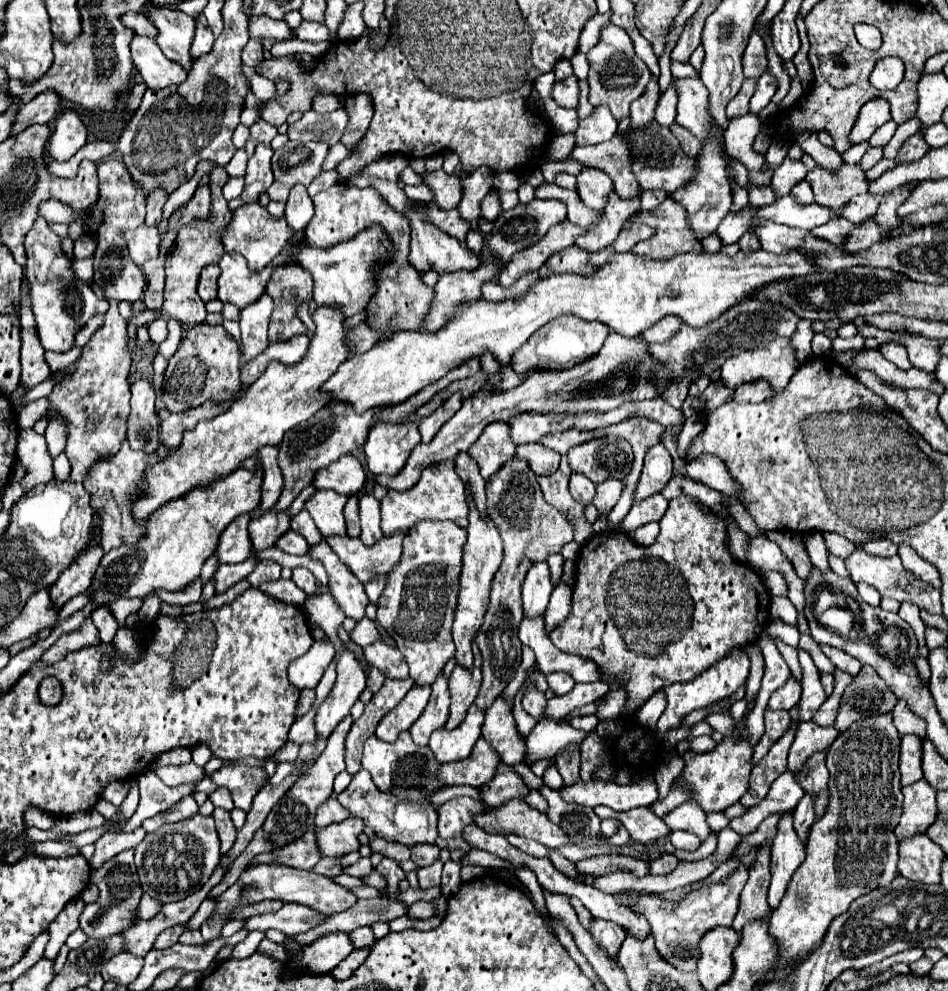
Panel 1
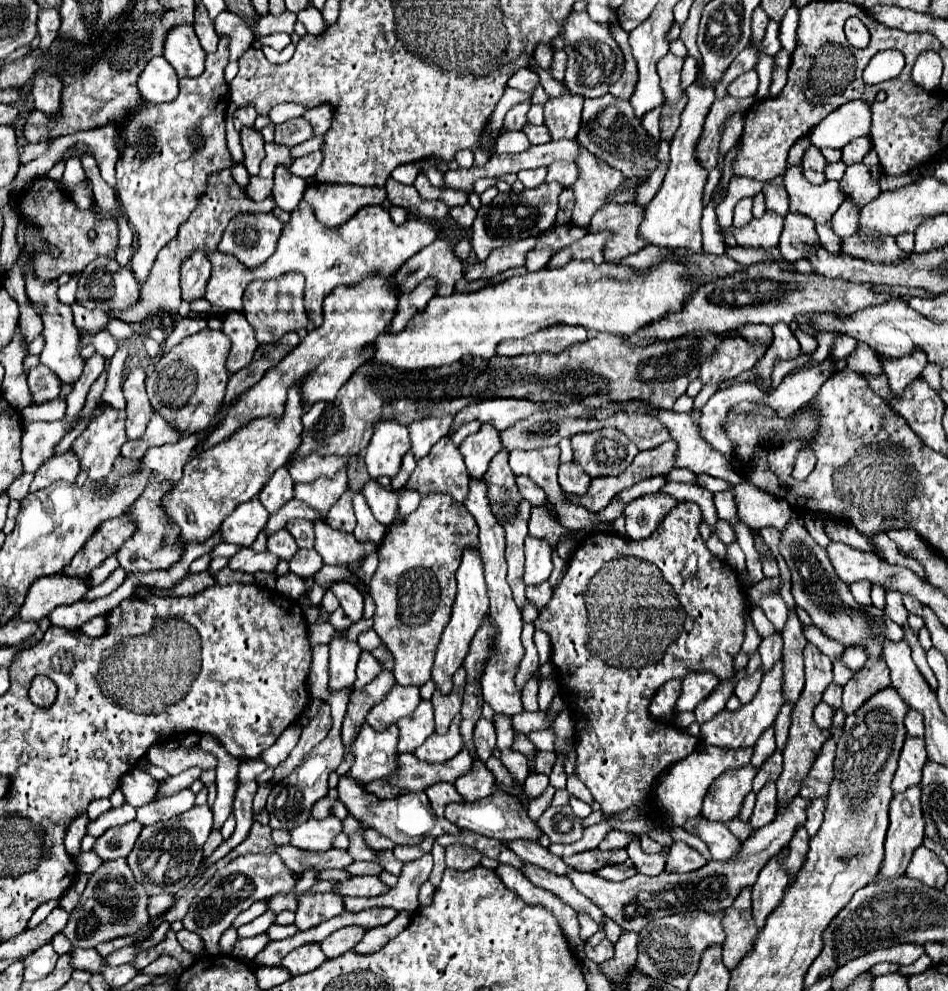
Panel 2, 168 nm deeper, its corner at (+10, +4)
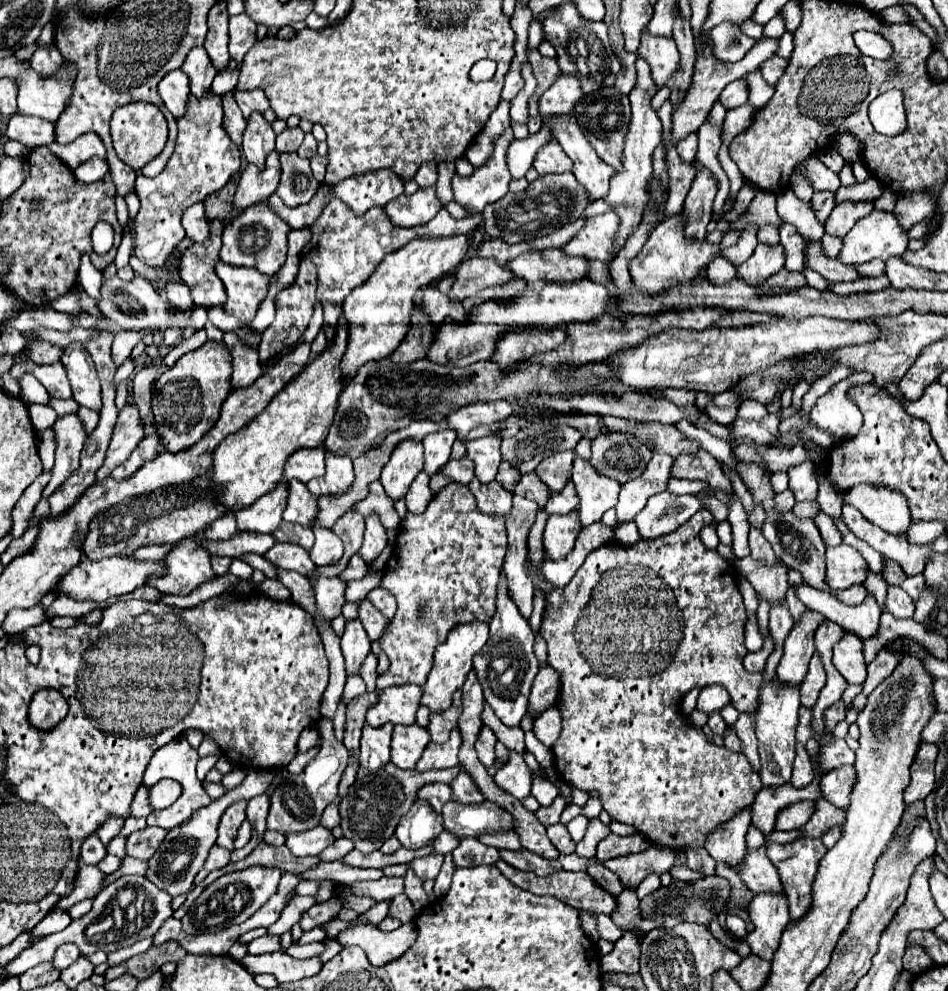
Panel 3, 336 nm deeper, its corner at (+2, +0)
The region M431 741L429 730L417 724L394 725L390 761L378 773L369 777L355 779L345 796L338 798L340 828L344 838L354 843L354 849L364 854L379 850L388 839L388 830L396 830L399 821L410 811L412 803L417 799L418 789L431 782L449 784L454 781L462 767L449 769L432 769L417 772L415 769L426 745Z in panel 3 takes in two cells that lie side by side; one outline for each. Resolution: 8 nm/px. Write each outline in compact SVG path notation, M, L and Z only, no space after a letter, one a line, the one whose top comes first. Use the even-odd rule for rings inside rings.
M417 724L394 725L390 761L402 770L415 769L426 745L431 741L429 730Z
M392 762L386 763L378 773L369 777L355 779L345 796L338 798L340 828L344 838L354 843L354 849L364 854L379 850L388 839L388 830L396 830L399 821L410 811L412 803L417 799L418 789L431 782L449 784L462 767L449 769L432 769L427 772L417 772L416 769L402 770Z

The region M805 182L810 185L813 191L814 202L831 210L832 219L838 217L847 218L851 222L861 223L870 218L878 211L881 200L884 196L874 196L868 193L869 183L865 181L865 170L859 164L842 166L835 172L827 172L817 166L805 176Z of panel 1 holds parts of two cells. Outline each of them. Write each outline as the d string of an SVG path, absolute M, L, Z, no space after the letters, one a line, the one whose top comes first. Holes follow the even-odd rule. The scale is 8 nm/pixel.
M859 164L842 166L835 172L827 172L817 166L805 176L805 182L813 191L814 202L831 210L832 219L839 217L839 212L854 197L865 194L869 183L865 181L865 170Z
M866 191L865 194L858 195L848 202L848 205L839 212L839 217L847 218L855 223L865 222L865 220L873 218L883 198L883 195L874 196Z

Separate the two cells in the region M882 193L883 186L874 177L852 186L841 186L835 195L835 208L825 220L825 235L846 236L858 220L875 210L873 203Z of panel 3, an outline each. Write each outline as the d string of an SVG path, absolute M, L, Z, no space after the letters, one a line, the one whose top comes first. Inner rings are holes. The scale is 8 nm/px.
M874 177L868 178L862 183L855 183L852 186L841 186L835 195L835 205L843 204L843 202L859 202L874 203L883 193L883 186L880 181Z
M843 202L843 204L835 205L830 213L830 217L825 220L825 235L836 236L842 238L848 234L848 231L854 227L864 216L868 216L874 209L873 203L859 202Z

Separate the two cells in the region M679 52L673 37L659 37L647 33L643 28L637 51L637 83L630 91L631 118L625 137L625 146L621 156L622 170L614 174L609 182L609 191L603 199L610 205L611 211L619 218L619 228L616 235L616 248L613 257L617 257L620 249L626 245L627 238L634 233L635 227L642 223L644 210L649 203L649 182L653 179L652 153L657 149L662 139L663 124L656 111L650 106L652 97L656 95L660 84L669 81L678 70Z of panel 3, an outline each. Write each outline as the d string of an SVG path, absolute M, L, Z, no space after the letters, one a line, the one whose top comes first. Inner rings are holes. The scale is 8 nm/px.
M647 27L642 30L637 57L645 59L650 65L652 79L658 83L669 81L681 61L673 37L649 34Z
M637 57L637 83L630 91L631 118L625 137L625 146L621 156L622 170L614 174L609 182L609 191L603 199L610 205L611 211L619 218L619 228L616 235L616 248L613 257L617 257L620 249L626 245L627 238L634 233L635 227L642 223L644 210L649 203L649 182L653 179L652 153L657 149L662 139L663 124L656 111L650 106L652 97L656 95L660 84L652 79L650 65L645 59Z

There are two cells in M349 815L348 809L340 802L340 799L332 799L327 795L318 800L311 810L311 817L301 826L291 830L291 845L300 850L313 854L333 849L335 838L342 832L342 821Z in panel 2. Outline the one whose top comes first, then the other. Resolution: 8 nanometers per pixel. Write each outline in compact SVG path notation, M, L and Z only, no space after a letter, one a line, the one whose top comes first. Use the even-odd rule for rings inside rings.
M328 795L318 800L311 810L311 817L318 820L323 820L327 816L337 816L340 820L344 820L348 815L348 809L340 802L340 799L333 800Z
M327 816L323 820L310 817L301 826L291 830L291 845L300 850L309 851L313 854L333 849L335 838L342 832L342 821L337 816Z

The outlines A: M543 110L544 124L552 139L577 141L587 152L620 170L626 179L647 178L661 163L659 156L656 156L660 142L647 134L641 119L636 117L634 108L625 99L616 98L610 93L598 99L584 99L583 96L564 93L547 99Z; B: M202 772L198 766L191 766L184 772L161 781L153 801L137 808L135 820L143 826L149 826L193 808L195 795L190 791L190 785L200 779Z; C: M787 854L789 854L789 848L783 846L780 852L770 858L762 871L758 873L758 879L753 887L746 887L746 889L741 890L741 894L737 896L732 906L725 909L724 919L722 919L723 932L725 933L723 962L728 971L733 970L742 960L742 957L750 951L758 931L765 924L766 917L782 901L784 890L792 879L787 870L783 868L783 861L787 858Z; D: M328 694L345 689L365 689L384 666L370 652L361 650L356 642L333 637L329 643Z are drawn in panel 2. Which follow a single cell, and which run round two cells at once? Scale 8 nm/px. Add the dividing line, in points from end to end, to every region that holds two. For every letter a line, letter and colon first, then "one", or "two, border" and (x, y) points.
A: two, border (585, 99), (582, 104), (581, 125), (576, 135), (577, 140)
B: two, border (189, 789), (182, 789), (165, 797), (154, 798)
C: two, border (753, 887), (751, 889), (750, 912), (758, 930)
D: two, border (362, 650), (356, 663), (356, 678), (352, 688)

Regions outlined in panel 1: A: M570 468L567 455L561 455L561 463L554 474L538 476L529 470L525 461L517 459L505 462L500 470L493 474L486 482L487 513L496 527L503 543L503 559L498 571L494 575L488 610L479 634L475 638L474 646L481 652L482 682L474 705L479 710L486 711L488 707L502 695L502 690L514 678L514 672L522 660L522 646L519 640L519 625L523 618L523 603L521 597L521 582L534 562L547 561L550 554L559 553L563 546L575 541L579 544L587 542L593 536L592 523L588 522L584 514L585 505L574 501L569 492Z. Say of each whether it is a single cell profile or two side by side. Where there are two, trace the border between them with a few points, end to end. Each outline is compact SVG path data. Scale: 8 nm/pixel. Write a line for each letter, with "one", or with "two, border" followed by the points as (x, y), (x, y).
A: two, border (537, 477), (537, 484), (543, 499), (549, 505), (559, 509), (574, 526), (575, 540)

